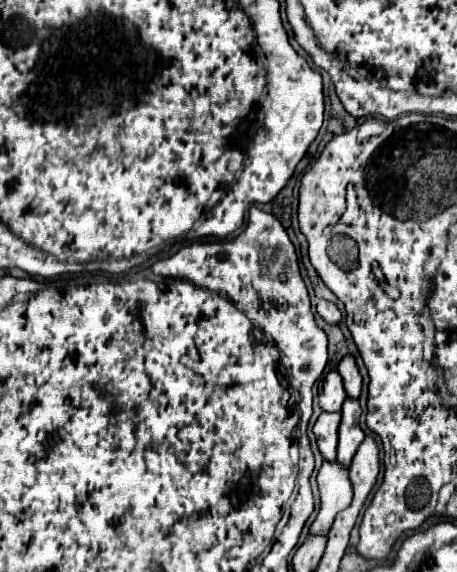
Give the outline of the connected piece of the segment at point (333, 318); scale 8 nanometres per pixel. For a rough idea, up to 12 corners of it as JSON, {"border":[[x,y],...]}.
{"border":[[317,302],[317,314],[329,322],[337,324],[341,312],[333,302]]}

